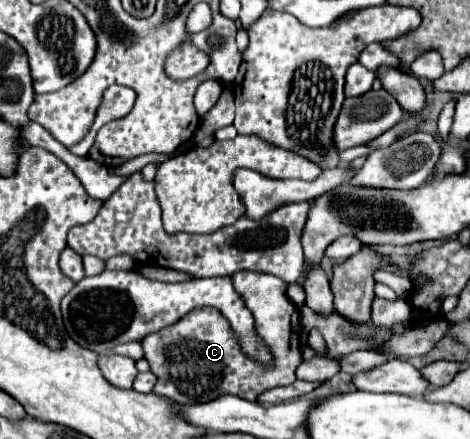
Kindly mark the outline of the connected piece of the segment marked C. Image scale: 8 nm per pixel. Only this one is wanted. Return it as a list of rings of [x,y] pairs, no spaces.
[[[236,272],[232,276],[234,280],[234,288],[238,290],[238,294],[244,298],[246,306],[252,310],[254,314],[254,330],[256,334],[262,338],[262,342],[272,348],[272,356],[274,362],[272,364],[260,364],[260,362],[252,362],[248,360],[248,356],[242,352],[240,348],[240,340],[236,336],[236,332],[228,326],[228,320],[222,318],[222,314],[216,308],[194,308],[192,312],[188,312],[180,322],[154,332],[150,336],[146,336],[142,340],[144,352],[146,352],[146,360],[150,362],[150,370],[158,376],[158,382],[154,386],[154,394],[176,400],[184,406],[192,406],[192,404],[202,404],[202,402],[210,402],[212,398],[218,398],[222,394],[232,394],[250,402],[258,400],[258,394],[276,388],[276,386],[290,386],[296,380],[296,368],[302,362],[300,358],[300,312],[296,306],[292,306],[292,302],[286,296],[286,284],[272,276],[272,274],[262,274],[262,272]]]

